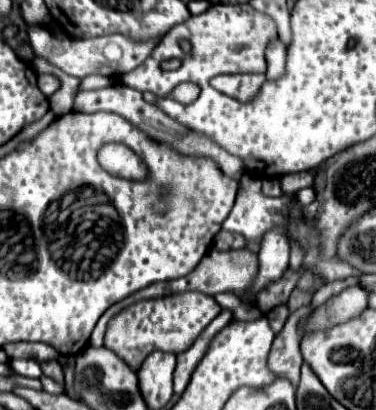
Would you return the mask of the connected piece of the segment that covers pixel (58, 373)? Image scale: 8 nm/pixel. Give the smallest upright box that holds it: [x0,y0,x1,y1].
[40,361,62,383]

